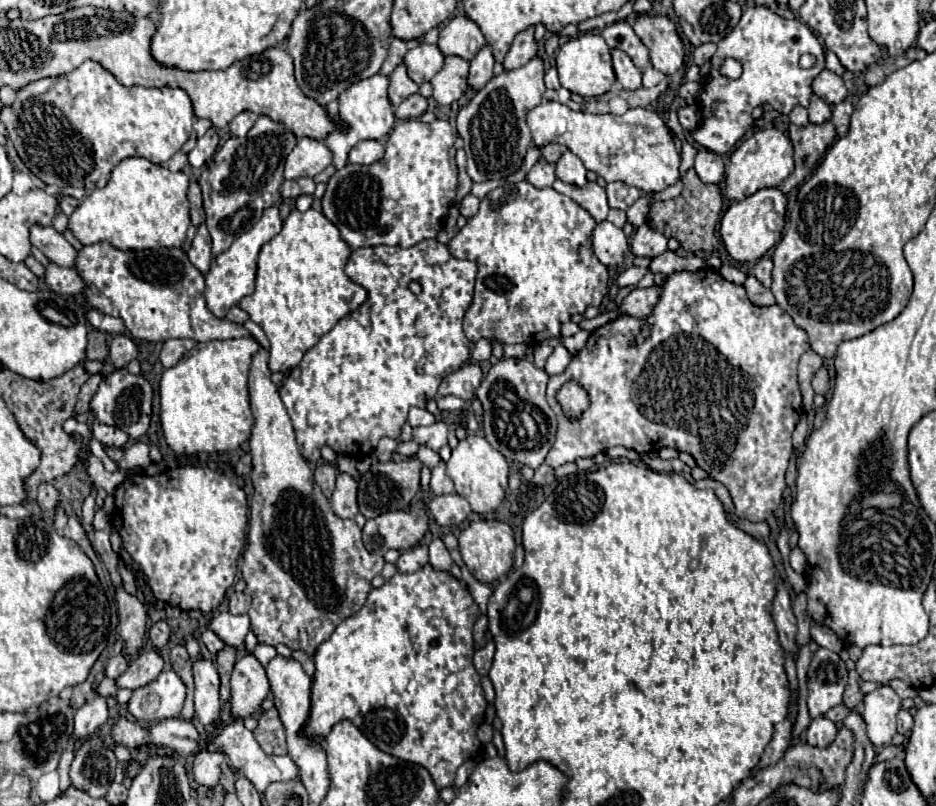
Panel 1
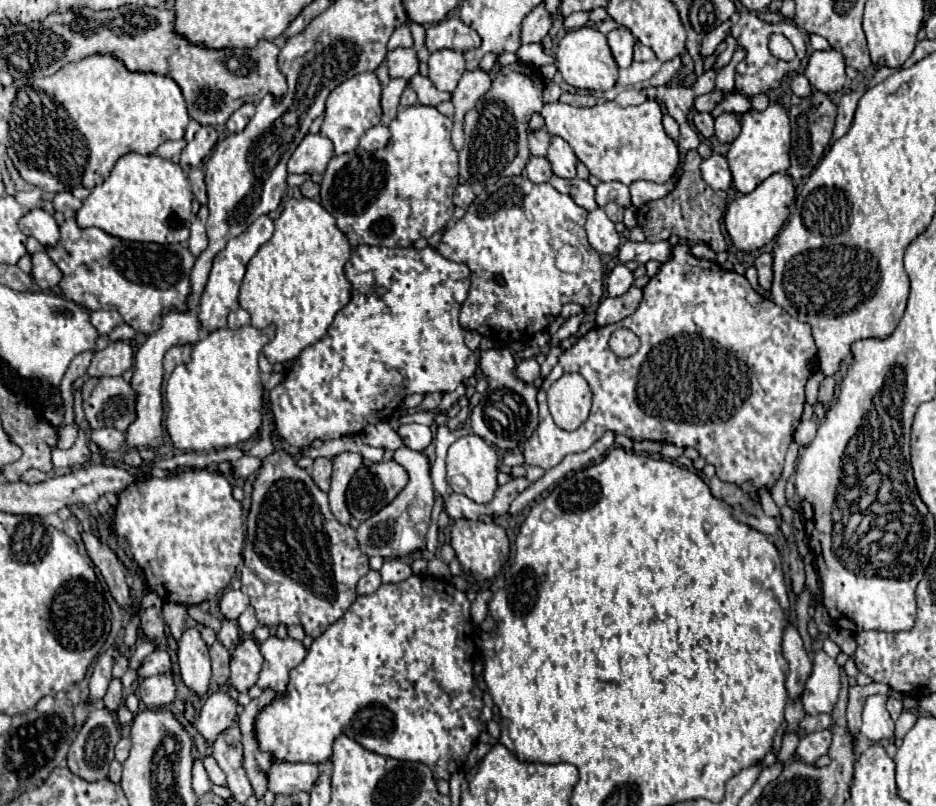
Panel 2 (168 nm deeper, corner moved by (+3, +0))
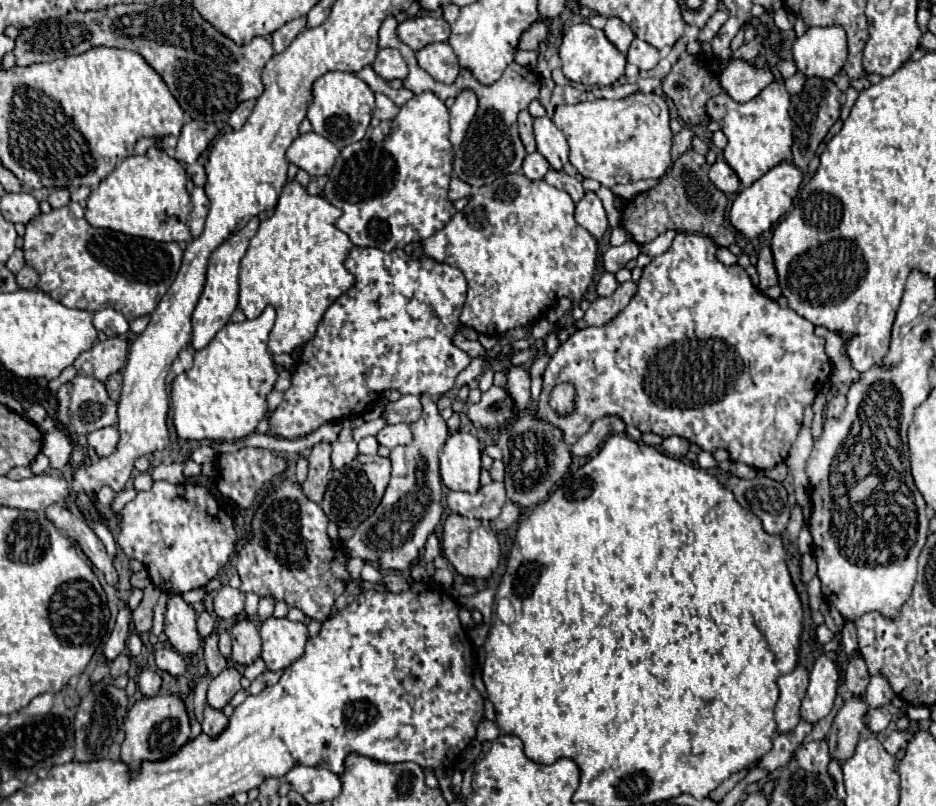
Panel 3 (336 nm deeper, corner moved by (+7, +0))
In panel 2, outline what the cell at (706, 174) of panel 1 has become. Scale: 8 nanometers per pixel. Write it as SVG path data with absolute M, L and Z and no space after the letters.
M713 154L701 162L701 176L713 190L727 190L731 186L731 172L721 154Z

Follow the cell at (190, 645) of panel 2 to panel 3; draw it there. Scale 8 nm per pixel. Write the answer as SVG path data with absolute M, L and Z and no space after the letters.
M167 592L167 612L165 612L165 634L171 646L191 656L197 652L201 640L195 628L195 610L183 600L181 594Z

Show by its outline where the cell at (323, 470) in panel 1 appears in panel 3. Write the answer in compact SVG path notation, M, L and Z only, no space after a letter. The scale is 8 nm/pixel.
M319 442L311 448L309 456L309 474L307 480L303 482L303 494L311 502L321 502L323 492L329 482L329 472L331 472L331 444L329 442Z

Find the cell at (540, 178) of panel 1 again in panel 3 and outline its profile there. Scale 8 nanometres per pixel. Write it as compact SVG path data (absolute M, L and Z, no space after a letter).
M533 152L533 154L527 154L527 158L523 160L523 174L531 180L541 180L549 170L549 162L539 154L539 152Z

